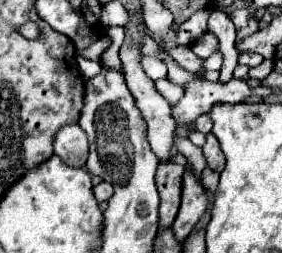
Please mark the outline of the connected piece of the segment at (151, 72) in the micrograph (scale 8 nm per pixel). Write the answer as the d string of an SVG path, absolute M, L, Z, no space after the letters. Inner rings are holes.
M142 57L140 65L142 65L142 69L146 71L146 75L150 79L166 77L166 65L164 65L164 61L160 57Z

